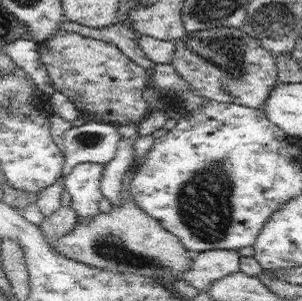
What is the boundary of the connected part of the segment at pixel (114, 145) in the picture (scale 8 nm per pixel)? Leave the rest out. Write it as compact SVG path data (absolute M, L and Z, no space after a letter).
M88 120L81 129L72 127L63 134L64 167L57 182L65 182L66 176L80 163L107 164L118 151L121 136L117 125L102 120Z

